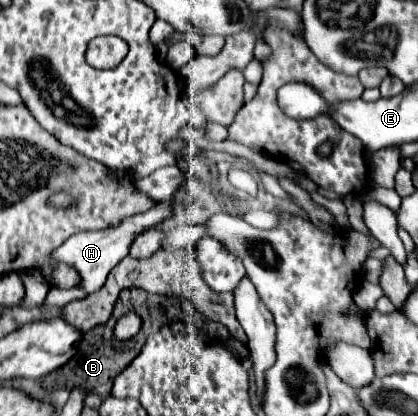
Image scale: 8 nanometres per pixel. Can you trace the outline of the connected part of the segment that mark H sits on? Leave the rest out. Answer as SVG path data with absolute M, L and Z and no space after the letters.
M157 202L151 210L147 210L143 214L137 214L137 216L131 216L131 218L123 220L119 226L115 226L115 228L105 228L105 230L97 230L97 232L81 232L81 234L71 236L57 250L53 250L49 258L55 264L73 266L77 270L77 274L81 276L79 288L83 288L87 294L93 294L93 292L97 292L97 288L101 288L101 284L105 284L107 274L111 272L111 268L115 264L119 264L119 260L129 254L129 244L131 244L133 236L137 232L143 232L143 230L163 222L169 214L171 214L171 202Z

